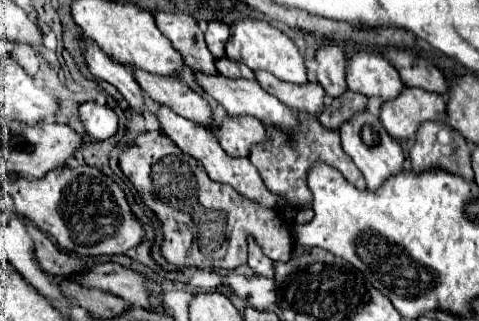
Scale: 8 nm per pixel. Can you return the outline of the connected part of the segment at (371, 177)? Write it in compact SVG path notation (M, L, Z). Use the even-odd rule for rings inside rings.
M371 96L369 102L367 102L367 106L365 106L361 112L353 114L353 116L351 116L347 122L343 122L341 128L339 128L343 150L351 156L351 160L355 162L355 166L363 172L369 190L377 190L377 186L381 186L381 182L385 182L385 178L389 178L391 174L395 174L395 172L399 172L399 170L403 168L403 150L401 150L399 142L393 140L393 138L385 132L385 128L381 126L379 106L381 106L381 100L375 98L375 96ZM365 126L369 126L369 128L375 132L375 136L377 136L375 142L373 142L373 146L367 146L367 144L363 142L361 130L363 130Z

